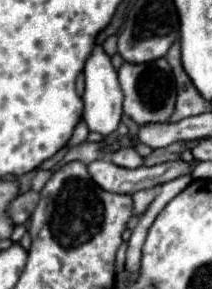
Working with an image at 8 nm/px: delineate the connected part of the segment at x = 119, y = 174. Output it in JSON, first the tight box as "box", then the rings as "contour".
{"box":[89,159,191,195],"contour":[[[97,159],[89,163],[89,175],[99,187],[111,193],[125,193],[125,195],[133,195],[135,191],[163,185],[187,173],[191,173],[191,163],[185,163],[185,161],[159,163],[153,167],[143,165],[137,169],[117,167],[107,159]]]}

